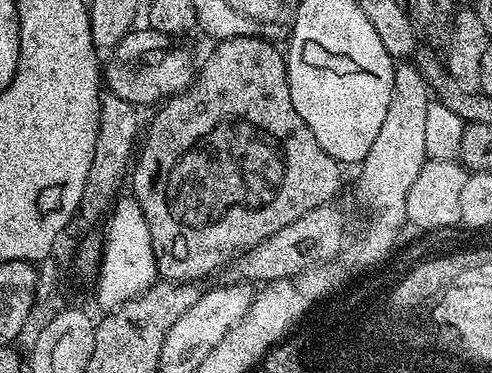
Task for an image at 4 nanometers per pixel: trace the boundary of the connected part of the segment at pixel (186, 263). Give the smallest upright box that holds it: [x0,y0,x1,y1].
[132,37,343,283]

